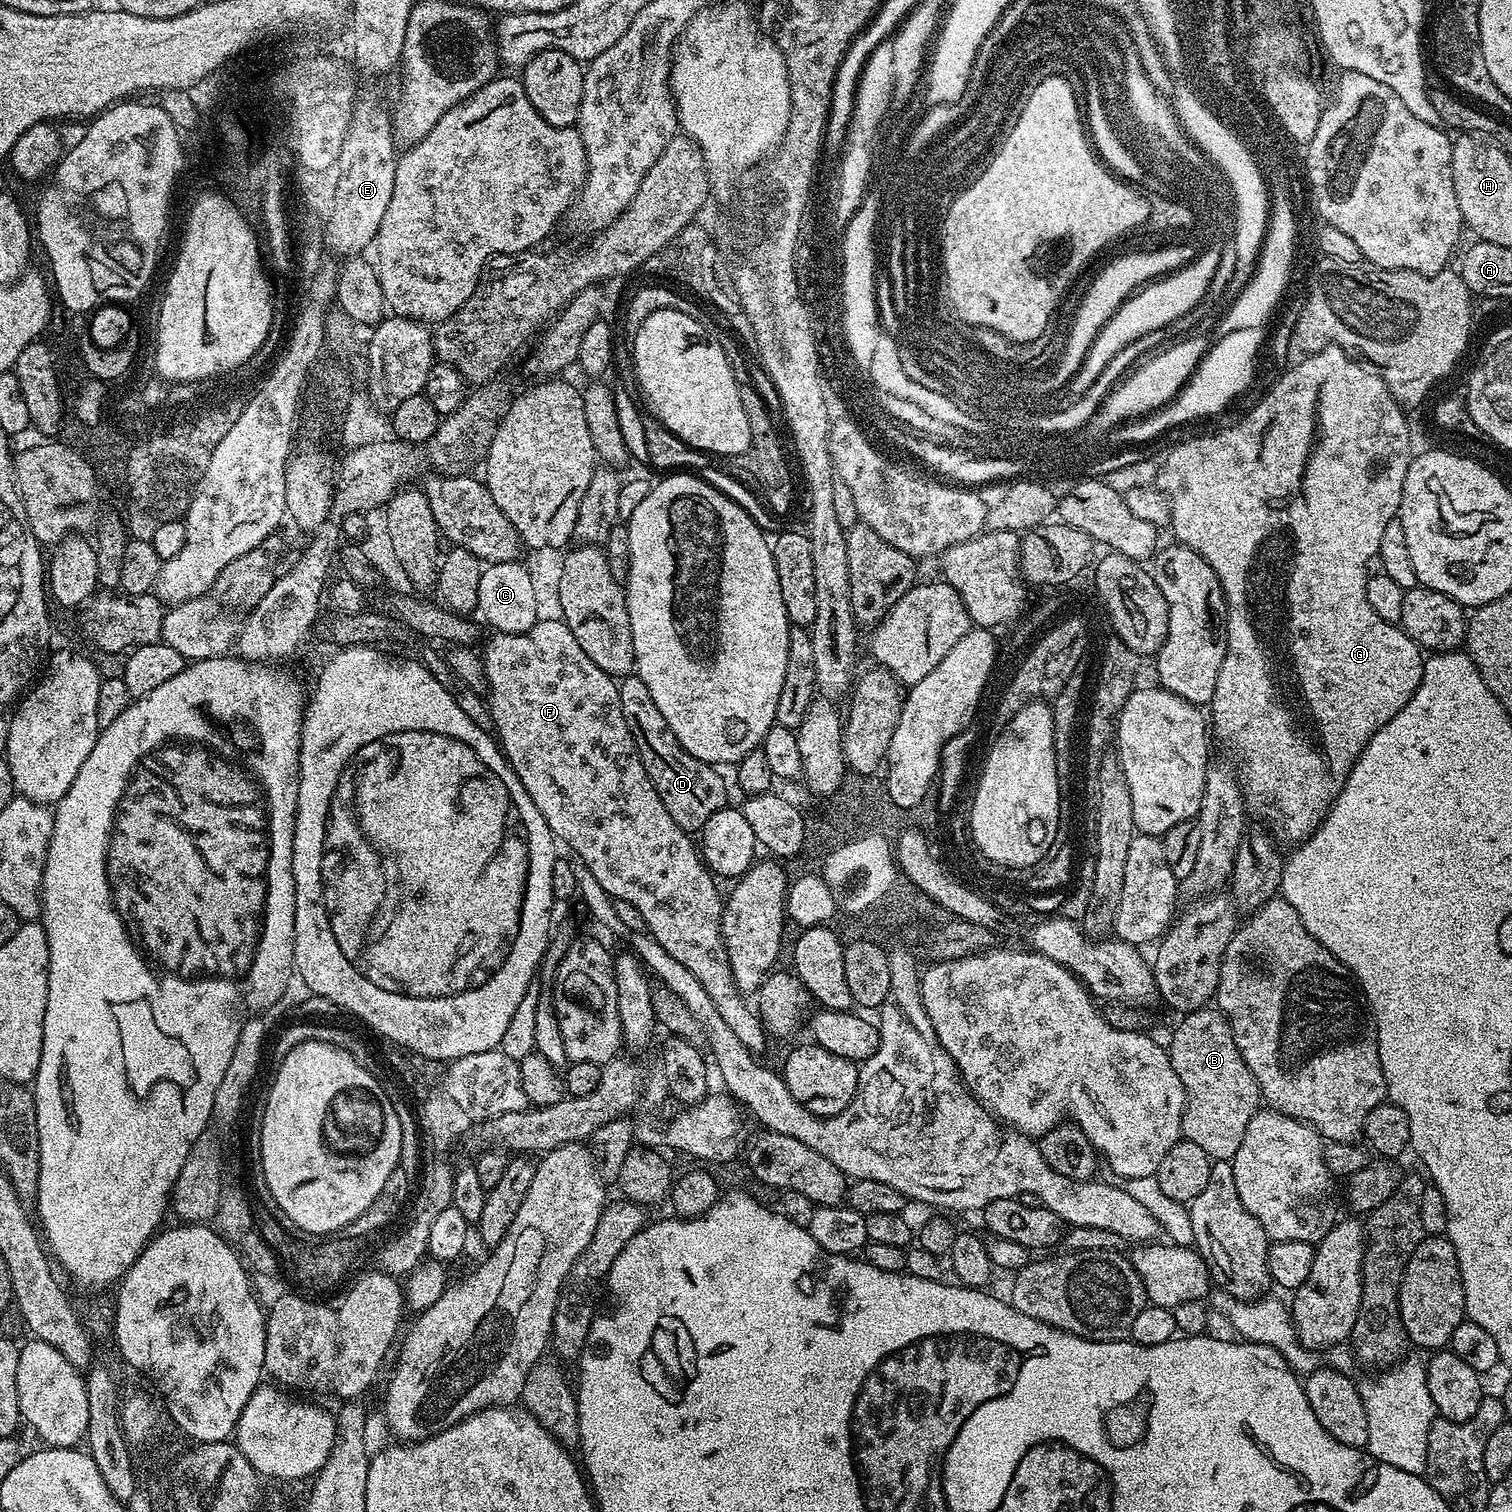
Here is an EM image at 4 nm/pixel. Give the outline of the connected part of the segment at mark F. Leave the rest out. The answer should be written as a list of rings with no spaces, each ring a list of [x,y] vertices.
[[[563,619],[558,620],[537,620],[532,628],[524,633],[504,633],[493,631],[492,637],[488,640],[488,645],[482,648],[482,659],[484,662],[484,684],[488,688],[488,708],[492,711],[492,724],[496,727],[494,731],[495,739],[498,741],[500,750],[508,760],[508,764],[514,770],[516,777],[522,782],[526,794],[538,806],[542,818],[546,818],[546,826],[550,826],[553,837],[561,845],[564,844],[575,853],[578,858],[582,858],[590,873],[598,880],[603,890],[608,892],[614,901],[625,900],[630,902],[630,906],[638,909],[638,914],[642,914],[644,919],[644,928],[661,944],[663,950],[666,950],[670,957],[676,958],[678,962],[686,966],[694,974],[695,978],[705,987],[707,994],[713,999],[714,1005],[718,1008],[722,1020],[734,1030],[734,1035],[746,1046],[746,1050],[753,1054],[764,1054],[768,1052],[768,1043],[770,1041],[769,1033],[766,1031],[766,1024],[763,1019],[753,1009],[748,1009],[745,993],[741,992],[736,986],[736,979],[730,966],[728,951],[724,945],[724,906],[722,892],[716,889],[717,881],[707,864],[704,863],[701,853],[692,845],[693,837],[670,818],[670,813],[666,811],[666,806],[662,806],[662,798],[658,798],[658,790],[650,782],[646,770],[642,766],[640,756],[634,750],[632,735],[628,732],[626,718],[622,718],[622,702],[620,701],[620,689],[617,681],[608,676],[590,658],[586,658],[586,653],[582,651],[582,646],[578,646],[574,634],[564,624]]]

